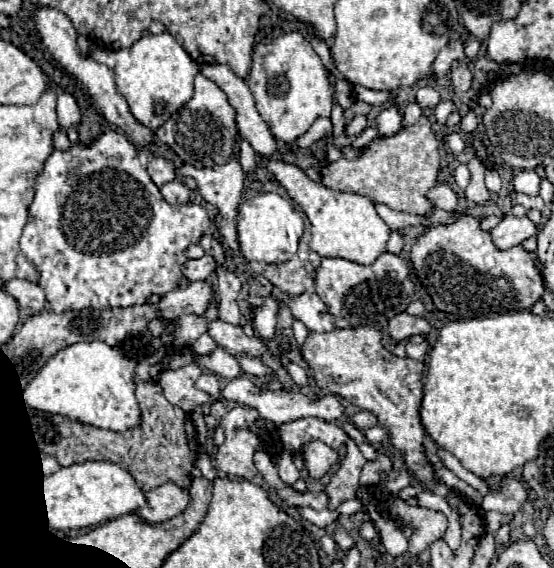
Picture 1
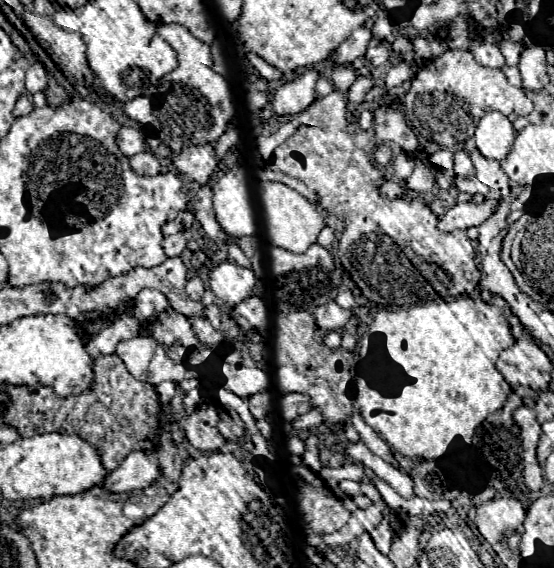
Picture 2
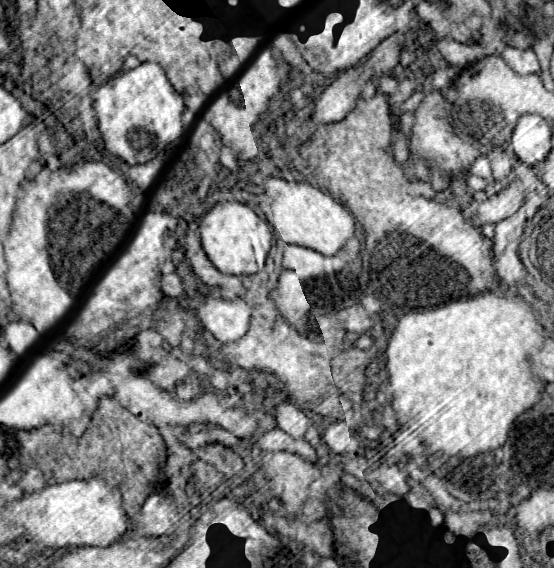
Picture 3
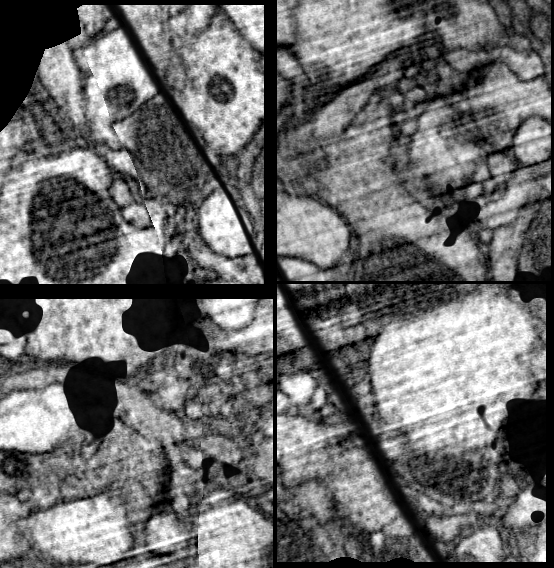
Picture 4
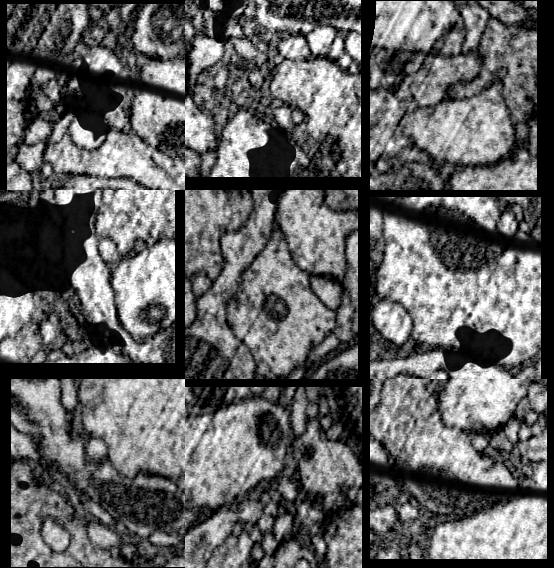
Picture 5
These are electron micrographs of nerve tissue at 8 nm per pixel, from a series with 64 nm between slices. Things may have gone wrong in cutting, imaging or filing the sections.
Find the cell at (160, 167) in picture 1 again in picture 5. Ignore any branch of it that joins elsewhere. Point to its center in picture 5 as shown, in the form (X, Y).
(508, 226)

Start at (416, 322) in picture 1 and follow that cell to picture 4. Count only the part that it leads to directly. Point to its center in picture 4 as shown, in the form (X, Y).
(329, 330)

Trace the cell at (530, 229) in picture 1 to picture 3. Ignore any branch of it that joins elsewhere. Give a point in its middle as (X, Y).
(490, 211)

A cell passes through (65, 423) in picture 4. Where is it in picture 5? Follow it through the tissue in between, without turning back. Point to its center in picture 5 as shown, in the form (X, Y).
(401, 19)

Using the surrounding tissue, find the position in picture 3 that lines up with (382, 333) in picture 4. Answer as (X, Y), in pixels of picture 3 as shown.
(397, 326)

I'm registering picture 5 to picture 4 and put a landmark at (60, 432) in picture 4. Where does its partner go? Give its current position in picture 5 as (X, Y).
(440, 32)

